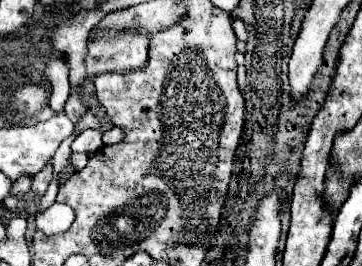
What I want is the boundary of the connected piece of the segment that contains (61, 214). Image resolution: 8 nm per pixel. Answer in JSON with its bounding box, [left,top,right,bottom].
[36,202,75,236]

